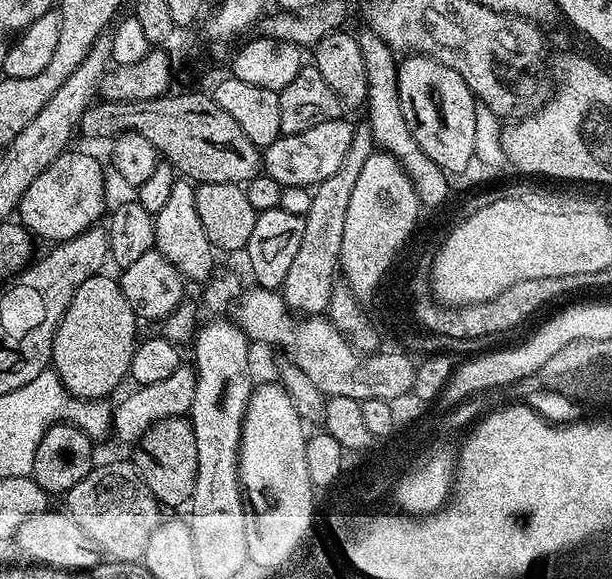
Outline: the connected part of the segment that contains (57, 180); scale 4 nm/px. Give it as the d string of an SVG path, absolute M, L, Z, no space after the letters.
M65 151L26 188L19 203L18 221L39 240L41 237L47 243L59 243L93 228L105 213L104 169L99 159L88 153Z

